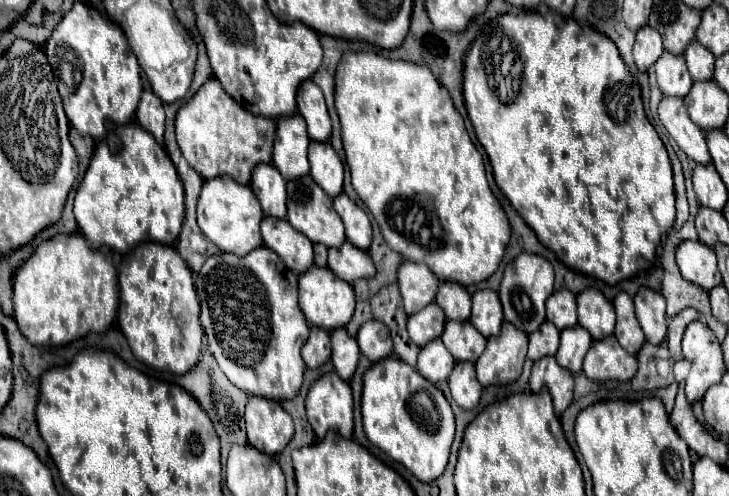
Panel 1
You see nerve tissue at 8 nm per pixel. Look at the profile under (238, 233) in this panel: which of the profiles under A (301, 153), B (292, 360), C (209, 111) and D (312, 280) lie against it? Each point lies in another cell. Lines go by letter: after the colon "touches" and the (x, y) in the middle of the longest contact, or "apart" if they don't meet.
A: apart
B: touches (240, 255)
C: touches (229, 177)
D: apart

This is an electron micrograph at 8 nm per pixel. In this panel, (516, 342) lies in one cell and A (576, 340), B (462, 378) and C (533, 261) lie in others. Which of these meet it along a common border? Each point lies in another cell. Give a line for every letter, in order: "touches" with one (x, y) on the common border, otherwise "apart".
A: apart
B: touches (477, 376)
C: touches (516, 327)

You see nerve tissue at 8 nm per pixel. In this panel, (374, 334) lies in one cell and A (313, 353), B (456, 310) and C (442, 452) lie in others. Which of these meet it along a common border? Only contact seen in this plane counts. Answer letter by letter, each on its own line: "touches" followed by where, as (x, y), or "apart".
A: apart
B: apart
C: touches (382, 359)

